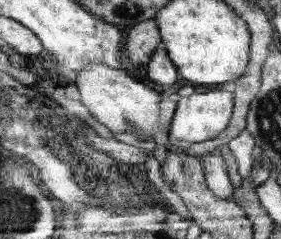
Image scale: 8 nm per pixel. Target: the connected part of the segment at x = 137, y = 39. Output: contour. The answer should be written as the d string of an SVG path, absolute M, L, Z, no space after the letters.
M155 19L141 21L128 30L126 46L122 46L123 52L130 58L130 63L143 67L148 63L148 53L153 53L161 47L161 33Z

